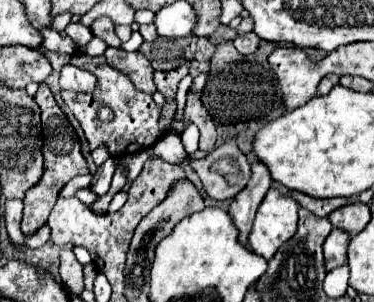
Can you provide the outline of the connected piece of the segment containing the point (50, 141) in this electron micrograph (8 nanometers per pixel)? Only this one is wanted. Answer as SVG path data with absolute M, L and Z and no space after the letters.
M46 82L40 84L36 96L34 96L36 104L42 110L42 130L44 130L44 176L42 180L30 188L30 192L26 192L24 198L24 218L22 218L22 232L26 234L34 234L40 226L46 224L56 198L59 197L60 190L74 178L80 174L88 174L88 164L86 158L80 152L80 138L76 134L72 134L72 124L68 122L66 114L62 112L62 108L56 104L54 94L50 90L50 86Z

